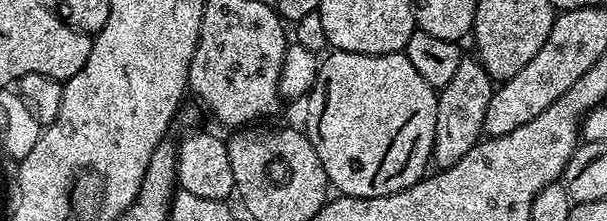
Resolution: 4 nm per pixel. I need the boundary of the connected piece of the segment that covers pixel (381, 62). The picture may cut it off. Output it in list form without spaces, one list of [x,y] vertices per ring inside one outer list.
[[[333,49],[325,57],[320,60],[317,79],[307,96],[309,108],[305,111],[303,130],[311,145],[315,145],[315,153],[319,153],[330,184],[342,195],[366,199],[399,193],[418,183],[433,154],[437,91],[419,77],[404,53],[364,55]]]

